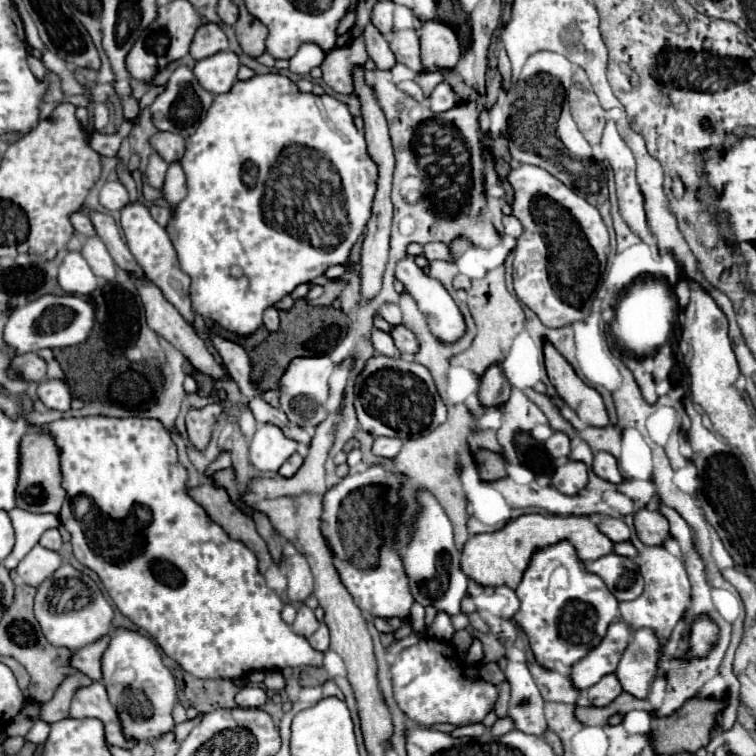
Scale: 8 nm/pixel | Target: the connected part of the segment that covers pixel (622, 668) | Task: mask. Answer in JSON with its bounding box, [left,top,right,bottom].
[617,629,661,699]

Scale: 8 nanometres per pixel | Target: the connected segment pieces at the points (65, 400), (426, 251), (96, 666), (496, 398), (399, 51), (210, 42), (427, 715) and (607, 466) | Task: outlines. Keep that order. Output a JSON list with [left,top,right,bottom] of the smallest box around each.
[[37,379,71,411],[423,243,453,263],[69,635,109,681],[479,365,511,407],[389,29,421,73],[189,23,227,61],[389,639,499,725],[593,451,623,483]]

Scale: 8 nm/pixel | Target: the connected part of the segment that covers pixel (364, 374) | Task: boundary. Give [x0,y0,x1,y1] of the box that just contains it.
[355,355,447,437]

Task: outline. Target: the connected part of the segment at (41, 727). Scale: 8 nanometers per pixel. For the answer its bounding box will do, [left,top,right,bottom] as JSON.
[25,721,49,745]

